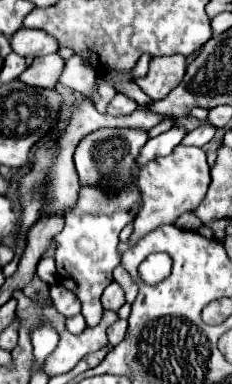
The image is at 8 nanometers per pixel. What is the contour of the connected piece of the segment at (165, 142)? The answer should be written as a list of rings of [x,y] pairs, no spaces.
[[[173,127],[173,129],[165,131],[165,133],[161,133],[159,137],[149,139],[149,141],[143,145],[139,157],[135,159],[135,169],[141,169],[147,161],[153,161],[153,159],[157,159],[157,157],[169,155],[169,153],[179,145],[179,141],[181,141],[183,137],[185,137],[185,129],[183,129],[183,127]]]

